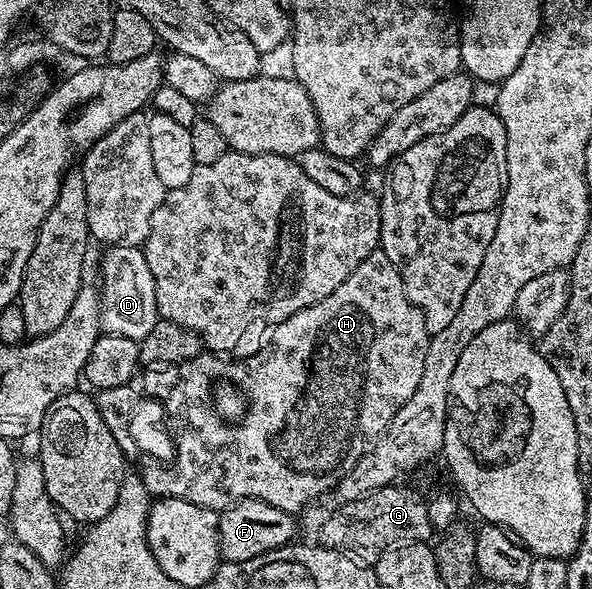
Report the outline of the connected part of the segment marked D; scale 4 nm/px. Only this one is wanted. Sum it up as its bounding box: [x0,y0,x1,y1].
[98,245,160,340]

